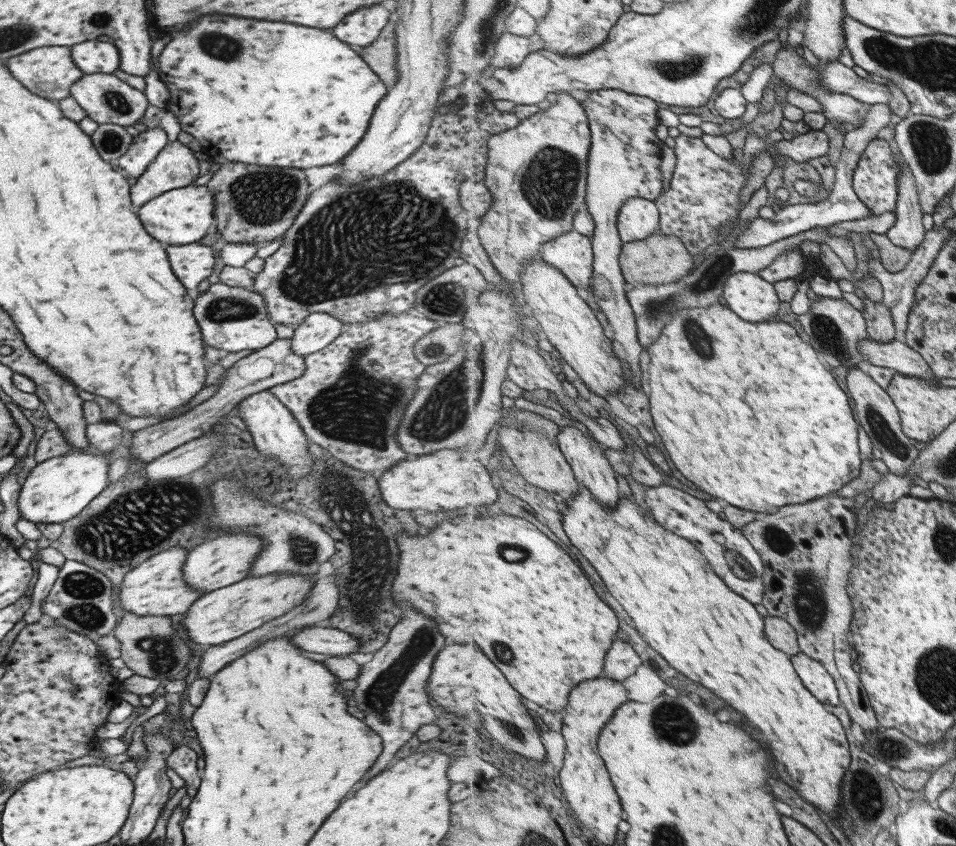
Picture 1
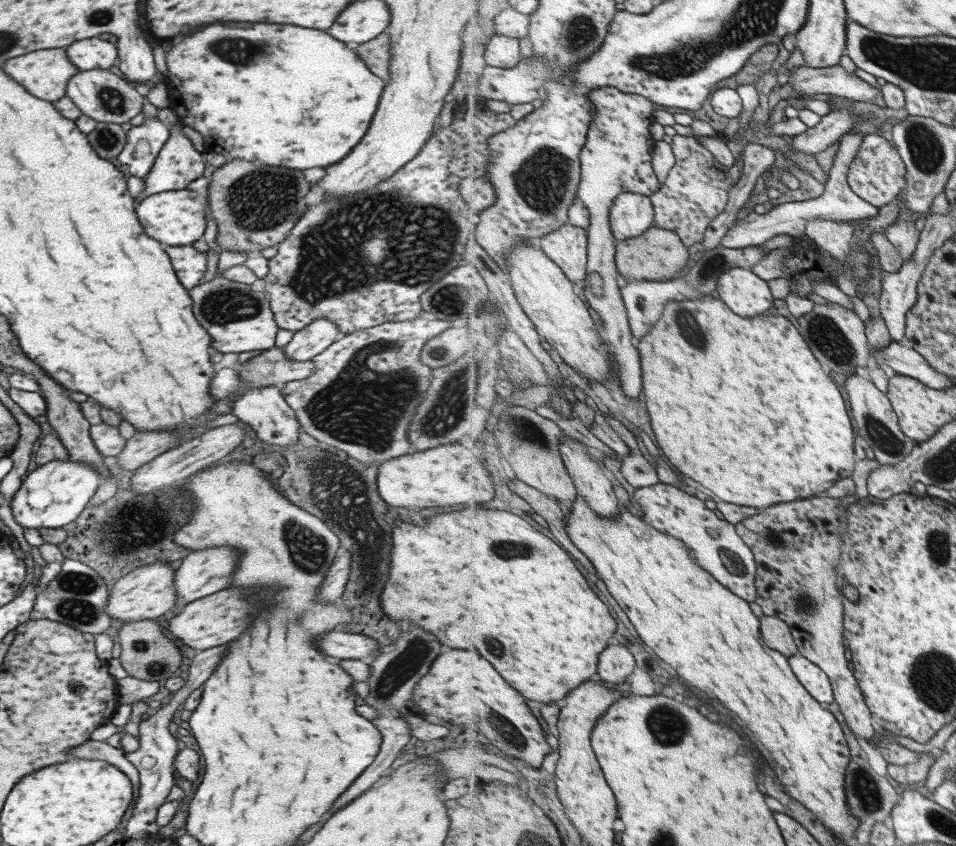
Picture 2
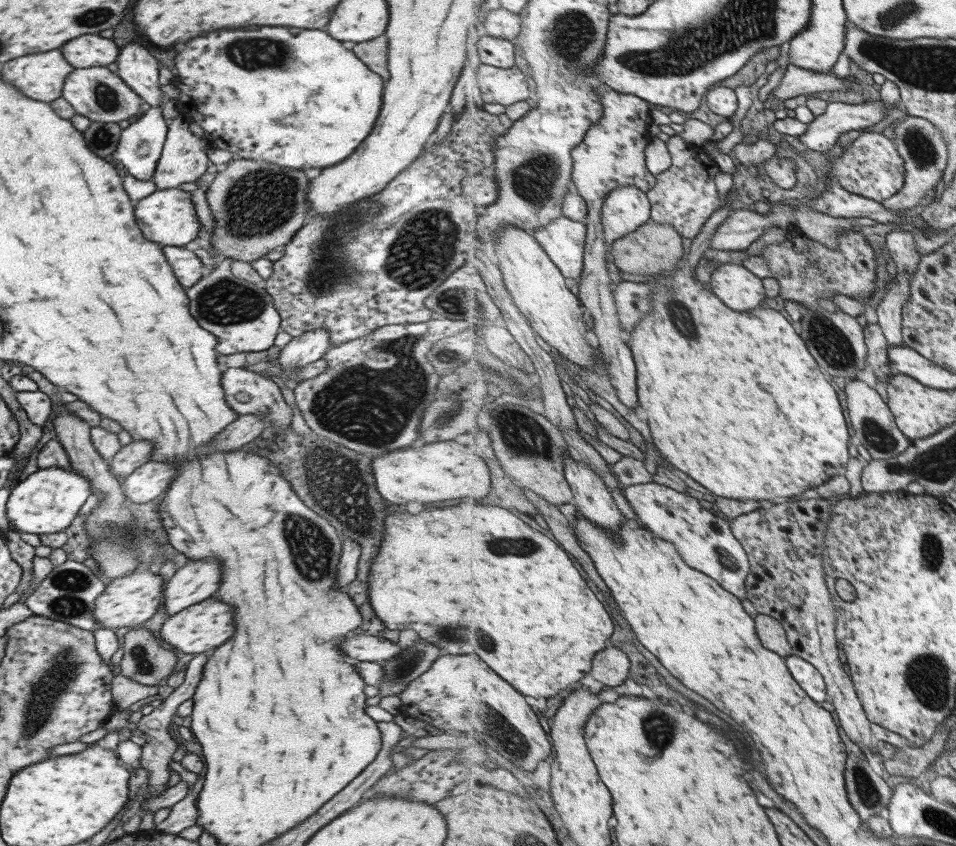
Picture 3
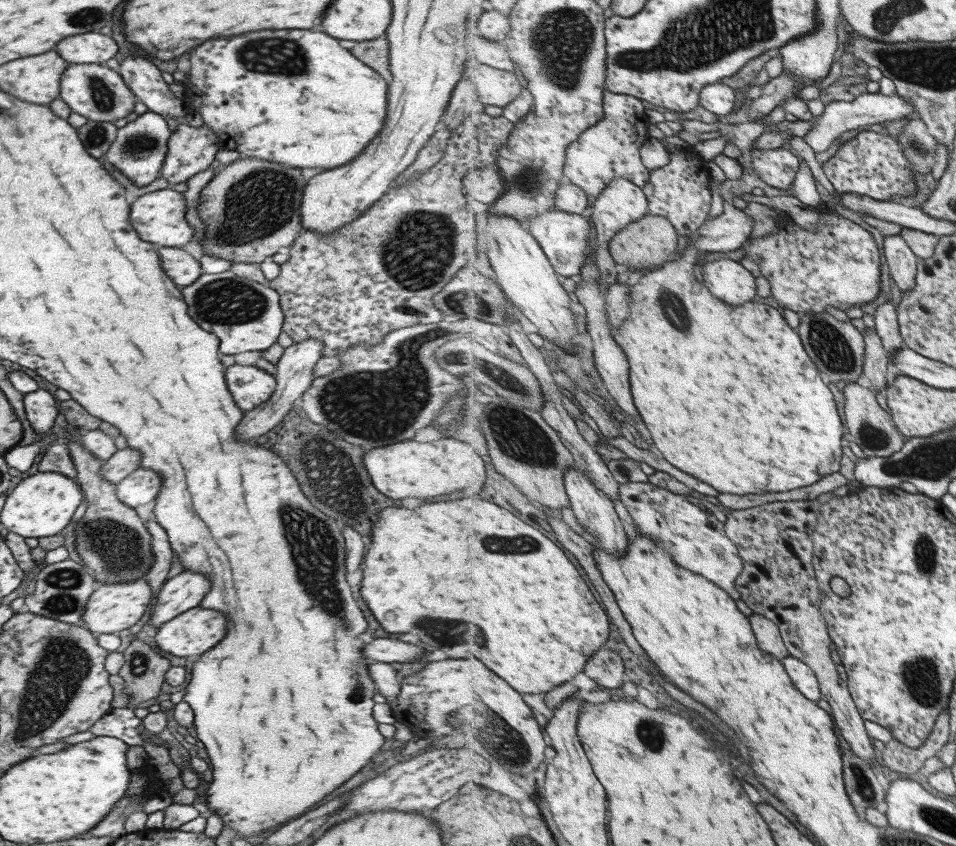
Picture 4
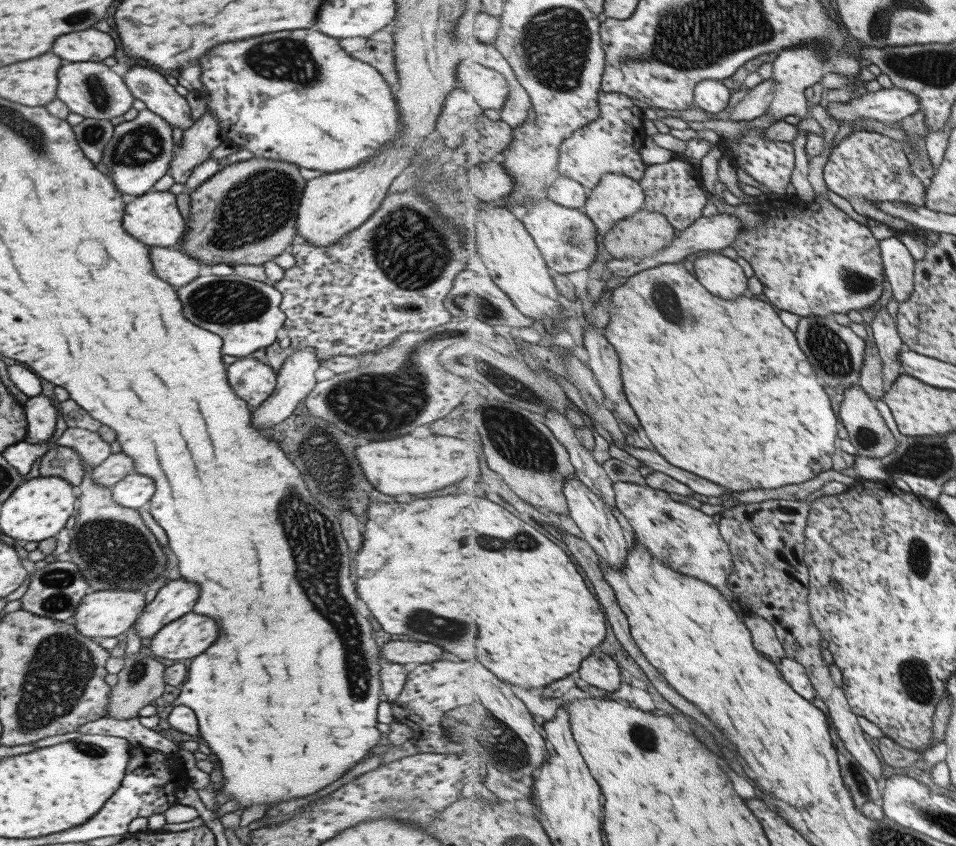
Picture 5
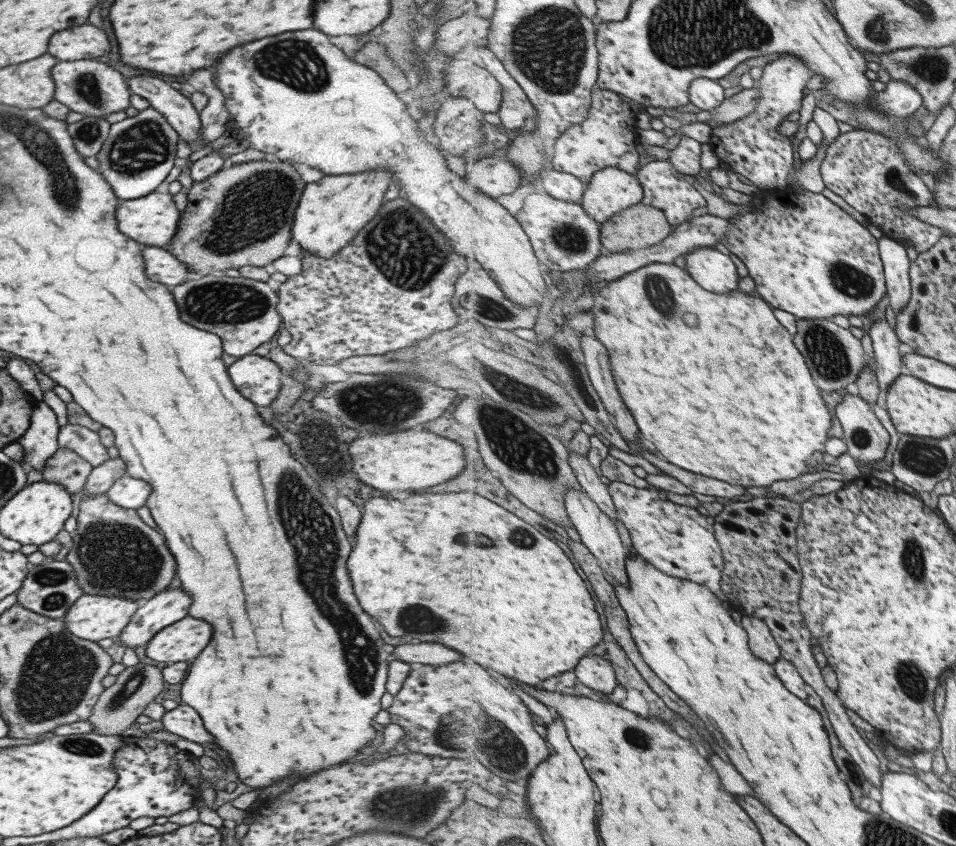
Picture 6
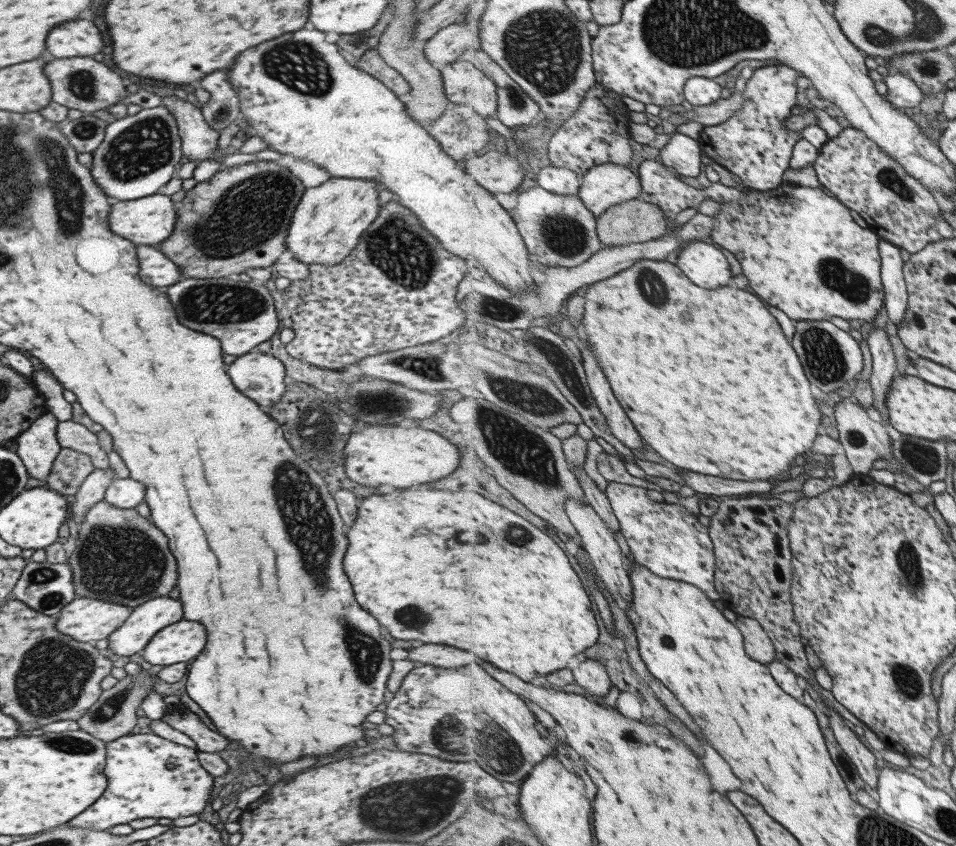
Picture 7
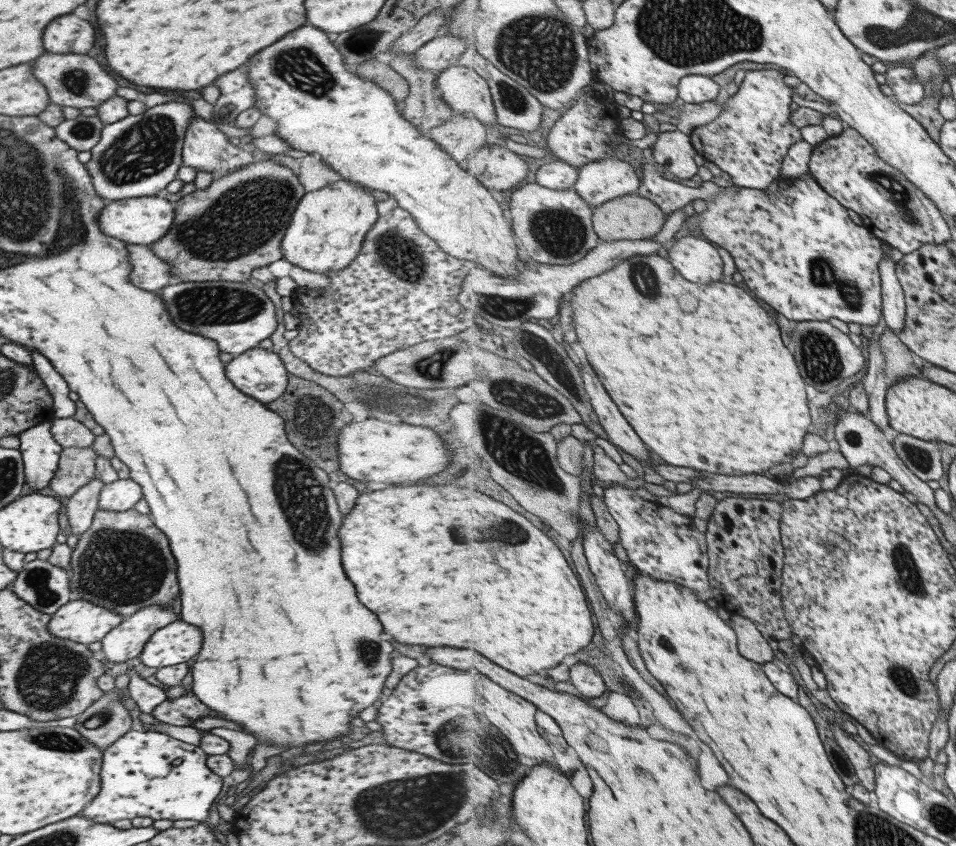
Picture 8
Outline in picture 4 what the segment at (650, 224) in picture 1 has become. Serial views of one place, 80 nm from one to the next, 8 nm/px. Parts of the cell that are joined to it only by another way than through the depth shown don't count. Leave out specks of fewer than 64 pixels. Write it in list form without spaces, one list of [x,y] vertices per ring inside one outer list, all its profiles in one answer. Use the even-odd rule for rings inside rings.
[[[616,178],[601,193],[601,196],[589,207],[588,215],[594,220],[596,237],[598,242],[598,252],[596,252],[597,268],[599,268],[599,288],[605,295],[615,280],[617,280],[618,269],[615,268],[616,262],[610,253],[609,243],[623,229],[627,229],[632,222],[641,220],[650,212],[650,202],[645,194],[644,188],[637,186],[627,178]]]

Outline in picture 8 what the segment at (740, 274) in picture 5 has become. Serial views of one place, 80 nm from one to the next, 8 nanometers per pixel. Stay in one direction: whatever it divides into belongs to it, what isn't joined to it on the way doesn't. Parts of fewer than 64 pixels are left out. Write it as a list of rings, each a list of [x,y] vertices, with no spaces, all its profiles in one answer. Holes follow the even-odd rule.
[[[683,236],[668,244],[669,262],[680,274],[697,284],[711,284],[724,279],[723,258],[720,248],[715,248],[706,238]]]

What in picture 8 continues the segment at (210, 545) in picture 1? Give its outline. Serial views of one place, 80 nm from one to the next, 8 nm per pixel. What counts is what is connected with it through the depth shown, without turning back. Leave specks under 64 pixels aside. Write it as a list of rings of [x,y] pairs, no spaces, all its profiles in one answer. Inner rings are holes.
[[[149,605],[126,616],[101,640],[101,650],[109,662],[125,662],[135,658],[155,630],[175,622],[177,614],[171,607]]]

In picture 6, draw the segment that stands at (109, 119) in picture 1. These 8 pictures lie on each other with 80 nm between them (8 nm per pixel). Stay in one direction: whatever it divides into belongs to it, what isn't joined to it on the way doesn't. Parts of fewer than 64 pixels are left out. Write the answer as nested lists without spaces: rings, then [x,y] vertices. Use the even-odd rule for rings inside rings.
[[[93,60],[58,61],[50,70],[55,88],[53,98],[70,111],[97,118],[119,112],[129,106],[130,90],[118,71]]]

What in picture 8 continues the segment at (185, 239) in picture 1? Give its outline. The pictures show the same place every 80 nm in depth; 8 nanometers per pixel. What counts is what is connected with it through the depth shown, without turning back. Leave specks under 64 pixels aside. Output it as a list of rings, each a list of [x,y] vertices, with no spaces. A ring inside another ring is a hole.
[[[155,194],[151,197],[123,198],[106,202],[98,216],[99,228],[103,234],[123,240],[129,245],[153,245],[167,233],[174,217],[174,208],[163,197]]]

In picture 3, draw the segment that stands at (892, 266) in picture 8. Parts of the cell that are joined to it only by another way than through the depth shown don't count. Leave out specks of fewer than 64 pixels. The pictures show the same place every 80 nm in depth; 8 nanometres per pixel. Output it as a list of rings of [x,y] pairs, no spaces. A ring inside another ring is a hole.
[[[899,229],[892,231],[886,236],[886,245],[897,262],[898,274],[907,272],[914,275],[917,272],[923,256],[917,252],[912,232]]]

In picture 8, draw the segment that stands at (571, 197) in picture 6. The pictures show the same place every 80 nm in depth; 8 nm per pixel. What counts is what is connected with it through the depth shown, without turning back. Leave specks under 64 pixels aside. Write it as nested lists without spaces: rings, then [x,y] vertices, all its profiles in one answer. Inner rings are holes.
[[[552,157],[542,163],[536,171],[536,182],[555,190],[567,190],[574,187],[579,170],[560,159]]]

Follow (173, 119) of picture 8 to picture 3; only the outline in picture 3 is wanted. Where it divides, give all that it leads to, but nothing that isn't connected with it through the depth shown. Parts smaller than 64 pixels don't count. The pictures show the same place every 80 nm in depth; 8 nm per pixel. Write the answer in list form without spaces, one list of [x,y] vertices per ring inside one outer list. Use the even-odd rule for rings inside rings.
[[[149,107],[138,119],[120,130],[120,139],[111,158],[116,160],[116,166],[121,173],[129,174],[137,180],[150,180],[157,159],[162,151],[167,132],[167,121],[161,116],[161,107]]]

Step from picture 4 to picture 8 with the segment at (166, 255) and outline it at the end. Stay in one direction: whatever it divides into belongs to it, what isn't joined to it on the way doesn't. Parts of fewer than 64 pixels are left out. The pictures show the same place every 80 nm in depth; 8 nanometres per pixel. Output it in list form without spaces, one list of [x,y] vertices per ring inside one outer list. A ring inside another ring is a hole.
[[[149,245],[127,246],[127,262],[131,264],[129,280],[133,286],[139,287],[139,290],[159,292],[174,281],[167,266],[159,258],[155,258],[155,254],[151,254]]]

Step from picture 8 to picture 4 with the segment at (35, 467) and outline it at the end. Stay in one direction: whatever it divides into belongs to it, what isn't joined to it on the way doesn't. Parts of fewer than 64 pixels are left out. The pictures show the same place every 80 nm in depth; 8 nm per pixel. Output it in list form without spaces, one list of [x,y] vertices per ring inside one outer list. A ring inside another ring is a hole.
[[[38,388],[22,394],[22,405],[26,414],[25,420],[38,436],[51,428],[57,410],[54,397],[48,391]]]

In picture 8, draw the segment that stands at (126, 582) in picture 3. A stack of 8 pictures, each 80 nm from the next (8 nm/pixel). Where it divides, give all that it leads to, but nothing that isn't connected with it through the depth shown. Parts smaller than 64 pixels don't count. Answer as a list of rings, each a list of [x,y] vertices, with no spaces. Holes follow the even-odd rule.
[[[70,599],[50,615],[47,630],[57,638],[88,645],[100,641],[122,616],[91,602]]]

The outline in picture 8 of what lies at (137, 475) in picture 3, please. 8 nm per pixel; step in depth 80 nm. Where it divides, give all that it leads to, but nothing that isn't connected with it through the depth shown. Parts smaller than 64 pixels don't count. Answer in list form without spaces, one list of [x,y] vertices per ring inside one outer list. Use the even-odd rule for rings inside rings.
[[[128,477],[104,484],[99,496],[97,509],[119,512],[132,509],[142,498],[142,492],[140,486]]]

